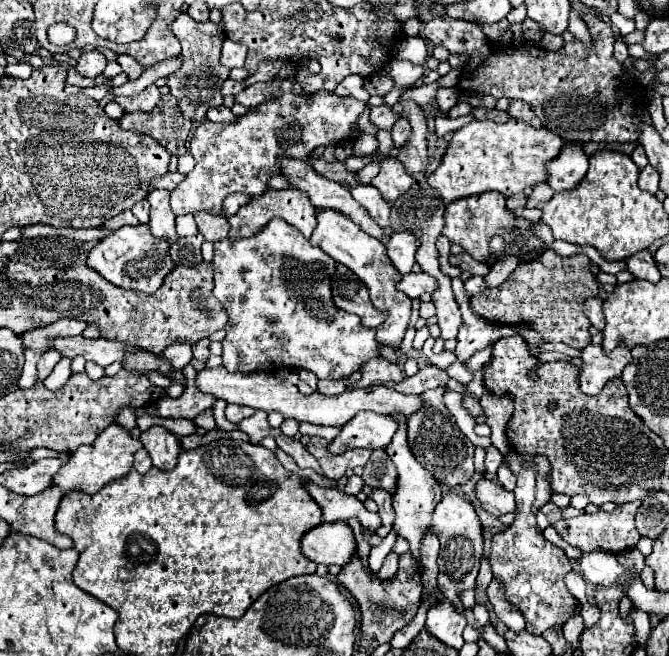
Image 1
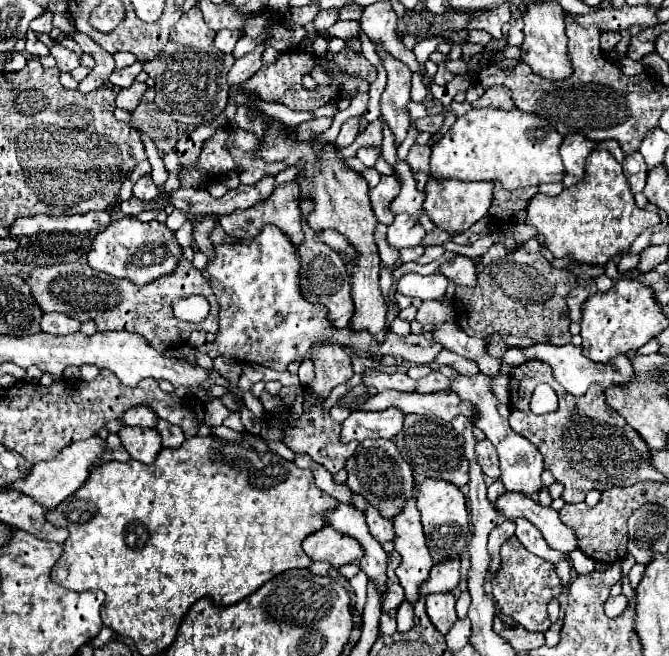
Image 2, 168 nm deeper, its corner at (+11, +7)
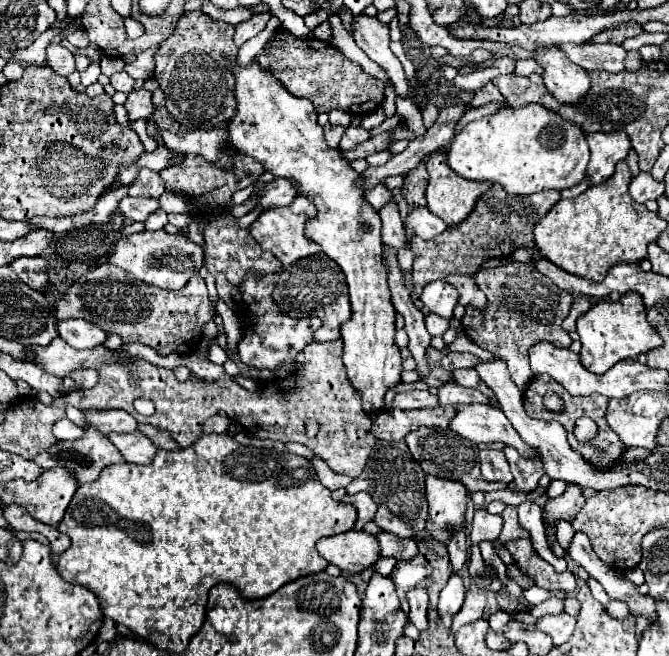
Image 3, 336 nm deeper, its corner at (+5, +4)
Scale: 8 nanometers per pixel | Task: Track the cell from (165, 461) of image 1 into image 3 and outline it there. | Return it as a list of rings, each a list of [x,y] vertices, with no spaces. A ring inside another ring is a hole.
[[[142,432],[110,434],[108,438],[120,450],[122,458],[130,464],[150,464],[156,454],[156,446]]]

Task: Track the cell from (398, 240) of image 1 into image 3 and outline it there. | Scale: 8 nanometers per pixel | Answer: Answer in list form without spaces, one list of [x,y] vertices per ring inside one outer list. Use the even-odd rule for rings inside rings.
[[[414,208],[410,214],[408,214],[408,220],[406,224],[416,232],[416,236],[428,240],[428,238],[434,238],[438,234],[442,234],[446,230],[446,224],[444,220],[440,220],[436,214],[432,214],[428,208]]]

